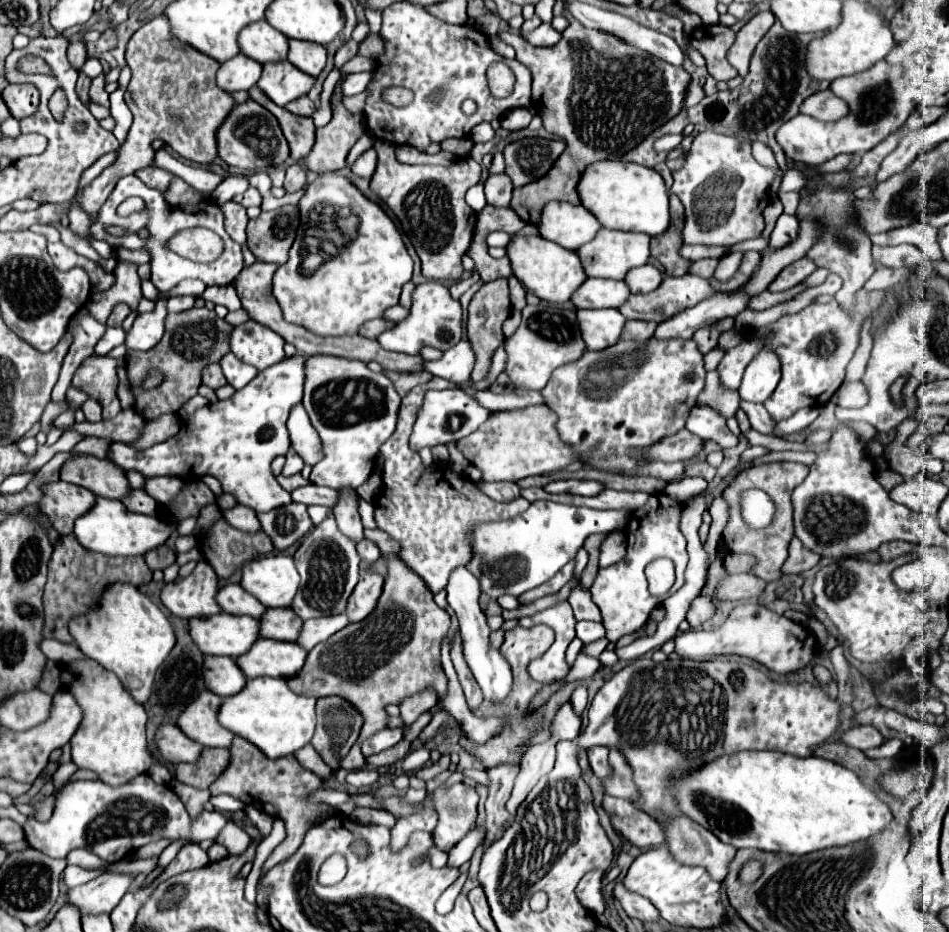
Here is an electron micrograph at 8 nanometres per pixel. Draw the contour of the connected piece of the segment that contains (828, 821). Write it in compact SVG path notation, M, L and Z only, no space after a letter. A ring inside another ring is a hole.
M745 750L745 752L739 752L739 754L723 754L721 758L711 760L709 766L703 766L701 770L693 770L693 774L689 774L689 778L677 778L677 782L673 782L673 798L677 798L677 808L685 816L689 816L691 820L695 820L703 828L711 830L721 842L731 844L735 848L759 848L759 850L767 850L767 852L809 854L809 852L831 848L831 846L847 846L851 842L865 840L865 838L881 832L891 822L891 810L889 810L889 806L885 802L881 802L869 788L865 788L861 784L861 780L855 776L855 772L851 772L845 766L835 764L831 760L823 760L823 758L815 758L815 756L797 758L797 756L783 754L783 752L759 752L759 750L755 752L755 750Z

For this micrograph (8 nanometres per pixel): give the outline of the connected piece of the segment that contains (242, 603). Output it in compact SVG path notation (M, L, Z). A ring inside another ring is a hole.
M225 584L217 592L217 604L227 614L245 614L251 618L259 618L265 612L265 606L245 592L239 584Z

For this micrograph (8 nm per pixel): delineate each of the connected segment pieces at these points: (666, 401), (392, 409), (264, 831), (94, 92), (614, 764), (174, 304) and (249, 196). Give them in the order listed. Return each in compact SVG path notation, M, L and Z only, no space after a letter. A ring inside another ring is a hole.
M649 338L647 342L625 342L605 350L587 350L577 362L569 362L553 372L553 378L547 382L545 390L541 390L545 406L549 406L557 414L557 432L561 442L571 444L577 450L583 464L589 464L595 470L603 472L619 472L623 476L637 476L637 470L647 466L649 460L645 452L653 442L669 434L677 434L677 430L685 428L689 412L697 406L697 398L705 388L705 366L703 354L697 348L695 340L669 338L657 342L657 338ZM609 372L621 372L617 382L609 388Z
M317 354L305 362L303 404L325 452L325 458L313 466L311 482L335 490L365 484L373 474L381 442L395 432L401 396L395 392L393 382L385 374L371 372L365 362Z
M245 808L245 814L247 818L251 818L251 822L259 828L261 832L261 838L267 838L267 834L271 832L271 826L273 826L273 818L257 808Z
M99 74L97 78L91 80L91 90L89 90L89 98L97 104L105 104L109 108L109 101L105 100L109 94L105 92L105 74Z
M609 750L609 764L613 768L613 776L603 782L605 794L637 802L637 786L633 786L633 770L629 770L629 762L621 758L619 750Z
M179 296L179 298L169 298L167 300L167 312L181 312L187 310L195 304L193 296Z
M249 188L245 194L235 196L235 198L233 198L233 202L241 204L241 206L245 206L245 208L249 208L249 206L261 206L261 194L259 194L259 190Z

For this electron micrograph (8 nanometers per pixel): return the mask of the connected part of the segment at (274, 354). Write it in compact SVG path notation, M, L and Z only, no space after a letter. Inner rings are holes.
M253 320L235 326L231 334L231 352L257 370L281 362L285 358L283 346L285 340L277 332Z

